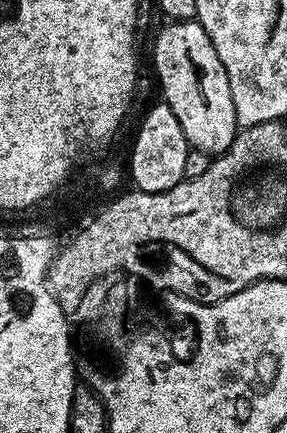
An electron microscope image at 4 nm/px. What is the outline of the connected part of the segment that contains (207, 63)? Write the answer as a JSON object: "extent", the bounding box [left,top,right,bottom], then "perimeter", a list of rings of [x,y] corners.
{"extent":[156,21,238,157],"perimeter":[[[172,21],[160,31],[156,39],[156,75],[160,78],[160,91],[163,102],[178,117],[178,125],[182,125],[182,133],[186,137],[189,148],[201,151],[209,157],[224,154],[230,149],[238,130],[234,113],[234,97],[230,93],[230,77],[226,77],[226,69],[222,61],[218,61],[218,53],[202,25],[195,21]]]}

